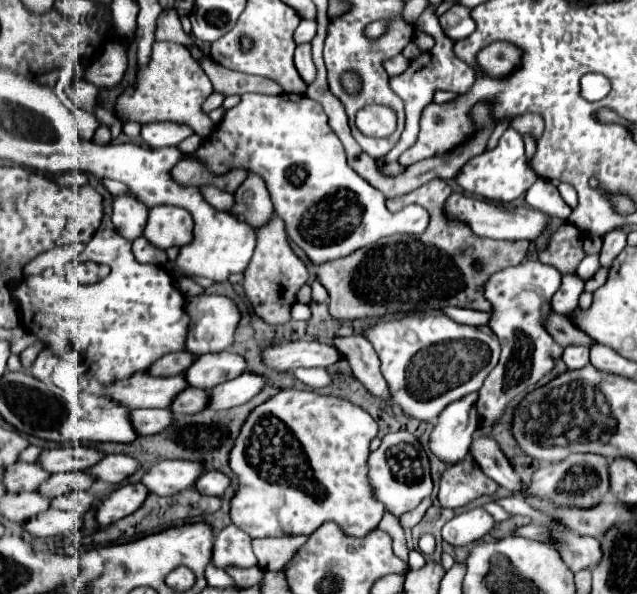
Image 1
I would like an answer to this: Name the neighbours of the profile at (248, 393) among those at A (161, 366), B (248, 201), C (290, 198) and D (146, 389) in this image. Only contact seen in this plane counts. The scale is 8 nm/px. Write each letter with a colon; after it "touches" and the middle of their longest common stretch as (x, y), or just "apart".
A: apart
B: apart
C: apart
D: apart

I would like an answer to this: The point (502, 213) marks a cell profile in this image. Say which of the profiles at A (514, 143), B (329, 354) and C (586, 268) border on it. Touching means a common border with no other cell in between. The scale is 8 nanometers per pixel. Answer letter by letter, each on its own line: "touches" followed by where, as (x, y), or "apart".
A: touches (491, 200)
B: apart
C: apart

